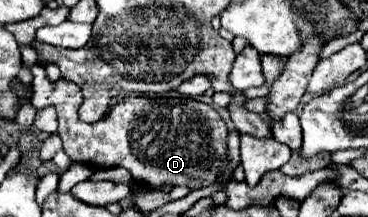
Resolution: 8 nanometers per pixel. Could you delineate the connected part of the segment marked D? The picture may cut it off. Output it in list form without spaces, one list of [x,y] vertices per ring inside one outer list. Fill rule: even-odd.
[[[39,63],[31,67],[31,73],[31,103],[35,107],[53,105],[57,109],[63,151],[77,163],[87,163],[95,169],[125,167],[137,185],[157,191],[165,185],[185,185],[191,191],[205,189],[221,179],[229,167],[227,125],[209,103],[191,97],[125,97],[113,105],[107,117],[89,125],[77,117],[81,105],[81,89],[77,83],[67,79],[51,81]]]

